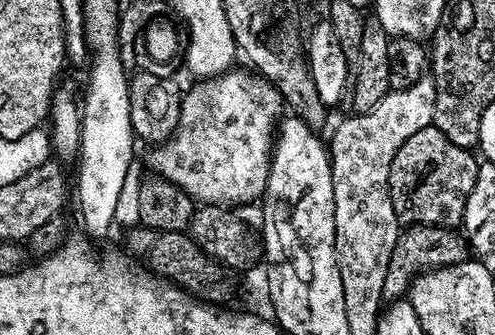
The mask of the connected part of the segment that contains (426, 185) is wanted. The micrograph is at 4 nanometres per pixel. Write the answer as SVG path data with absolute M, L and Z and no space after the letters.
M432 125L420 129L420 133L412 133L412 137L408 137L408 141L404 141L404 145L400 145L390 170L392 209L396 213L399 224L423 223L429 227L457 228L462 223L466 202L476 185L479 160L476 155L474 159L474 155L473 150L460 145L452 145L452 141L448 141L448 137L444 137L444 133L440 133L440 129L436 129Z

